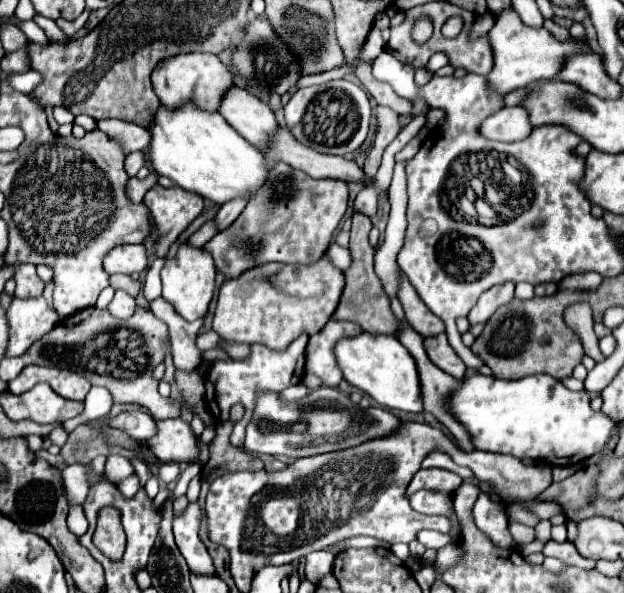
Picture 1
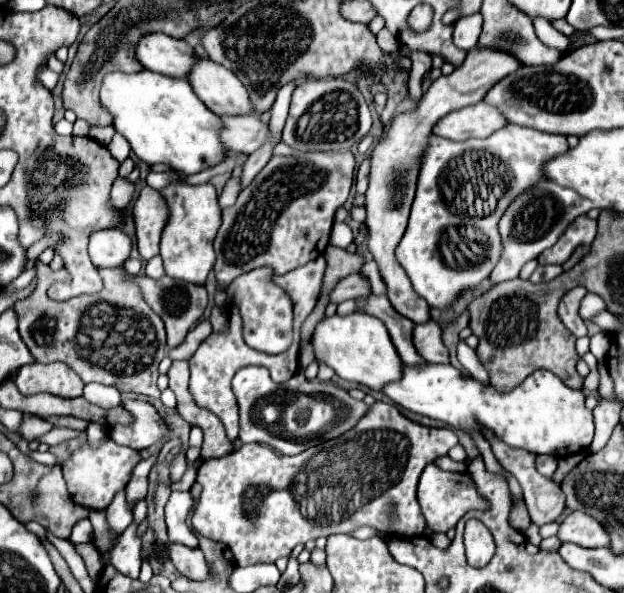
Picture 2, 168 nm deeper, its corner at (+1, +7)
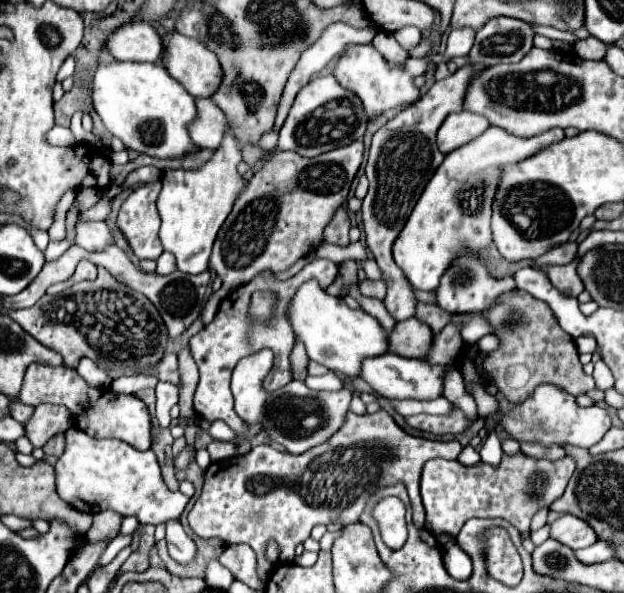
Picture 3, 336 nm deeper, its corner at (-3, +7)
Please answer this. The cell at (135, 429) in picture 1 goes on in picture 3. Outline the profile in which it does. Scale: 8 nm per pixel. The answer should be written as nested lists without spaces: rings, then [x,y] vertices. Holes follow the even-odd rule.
[[[40,405],[34,409],[32,417],[26,423],[26,435],[32,439],[34,447],[44,447],[50,437],[64,433],[72,427],[70,411],[62,405]]]

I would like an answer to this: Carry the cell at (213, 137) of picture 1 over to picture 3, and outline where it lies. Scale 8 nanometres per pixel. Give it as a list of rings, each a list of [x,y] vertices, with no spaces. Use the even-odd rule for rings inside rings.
[[[100,63],[92,79],[92,105],[104,127],[128,149],[160,159],[176,159],[198,151],[186,129],[196,119],[194,97],[160,63]]]

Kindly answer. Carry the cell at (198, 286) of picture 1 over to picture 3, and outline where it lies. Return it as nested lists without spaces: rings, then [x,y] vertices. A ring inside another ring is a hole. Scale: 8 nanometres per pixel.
[[[226,133],[214,155],[198,169],[168,169],[162,175],[162,191],[156,201],[162,227],[160,241],[166,251],[176,257],[182,273],[198,275],[208,269],[208,259],[218,229],[230,215],[234,201],[246,189],[248,181],[238,173],[242,153],[234,135]]]

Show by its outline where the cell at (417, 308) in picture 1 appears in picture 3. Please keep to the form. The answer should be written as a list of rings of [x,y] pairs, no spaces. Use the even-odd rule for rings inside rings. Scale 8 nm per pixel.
[[[466,65],[458,69],[456,73],[452,73],[450,77],[436,81],[424,93],[424,97],[404,107],[394,119],[390,119],[384,127],[380,127],[372,137],[368,163],[366,163],[366,177],[370,181],[370,187],[362,201],[360,211],[362,211],[362,223],[364,223],[368,249],[374,253],[374,259],[384,273],[384,281],[388,283],[388,295],[384,299],[384,307],[394,321],[404,321],[408,317],[414,317],[416,297],[412,293],[412,287],[408,285],[408,279],[404,277],[404,273],[400,273],[400,267],[392,261],[392,243],[398,237],[400,229],[404,227],[408,215],[412,213],[426,183],[444,161],[444,155],[438,151],[438,145],[436,145],[436,131],[446,119],[446,115],[462,111],[464,89],[468,87],[468,81],[474,77],[474,73],[478,73],[478,69],[482,67]]]

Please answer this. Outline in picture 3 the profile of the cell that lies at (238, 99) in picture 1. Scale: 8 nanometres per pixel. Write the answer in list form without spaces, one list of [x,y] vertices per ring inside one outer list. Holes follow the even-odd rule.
[[[180,33],[162,37],[162,43],[162,63],[166,71],[192,97],[212,97],[212,89],[216,89],[216,81],[220,81],[220,63],[216,61],[216,55]]]

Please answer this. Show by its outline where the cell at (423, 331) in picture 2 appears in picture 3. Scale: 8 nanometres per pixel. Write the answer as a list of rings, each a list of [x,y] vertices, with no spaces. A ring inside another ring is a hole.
[[[410,317],[396,323],[392,333],[388,335],[388,351],[410,359],[422,359],[432,345],[432,337],[434,335],[428,325]]]

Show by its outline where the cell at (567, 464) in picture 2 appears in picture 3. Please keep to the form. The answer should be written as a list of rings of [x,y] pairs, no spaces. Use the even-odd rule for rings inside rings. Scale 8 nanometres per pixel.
[[[524,453],[502,455],[498,467],[478,461],[476,465],[462,465],[460,461],[432,459],[422,467],[420,495],[426,509],[426,527],[434,533],[456,533],[462,529],[466,519],[472,517],[502,517],[512,523],[520,533],[528,531],[530,519],[542,507],[550,507],[566,489],[568,479],[574,473],[576,463],[570,457],[558,461],[534,459]]]

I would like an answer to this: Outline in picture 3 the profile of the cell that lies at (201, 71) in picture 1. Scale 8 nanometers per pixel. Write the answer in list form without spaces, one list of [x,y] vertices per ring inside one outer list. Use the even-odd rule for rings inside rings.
[[[136,21],[124,23],[108,33],[104,47],[116,61],[138,61],[138,63],[156,63],[162,57],[164,45],[150,23]]]

